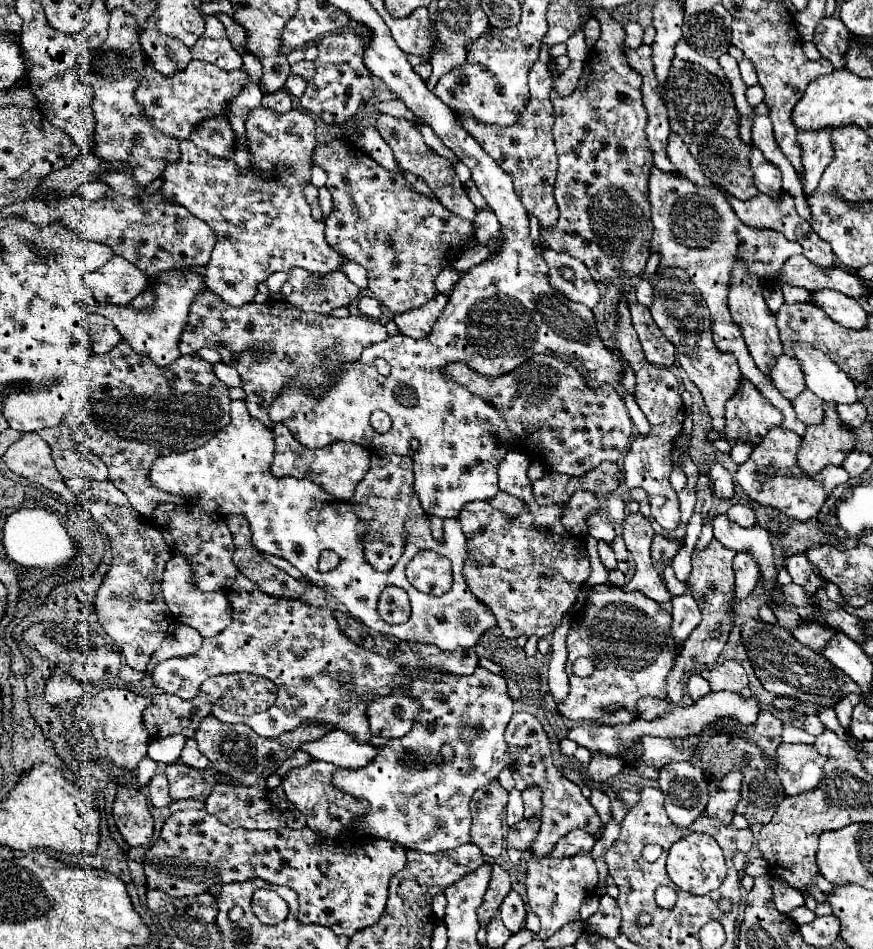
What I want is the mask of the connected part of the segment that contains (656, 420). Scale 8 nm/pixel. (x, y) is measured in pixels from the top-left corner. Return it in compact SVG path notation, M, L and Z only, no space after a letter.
M623 297L619 299L619 325L617 325L615 335L617 335L617 345L619 345L621 357L631 365L631 369L635 371L635 377L637 377L637 389L635 389L637 405L651 425L651 431L649 431L647 437L637 437L629 445L629 451L625 455L625 461L623 461L625 483L627 483L629 489L643 487L649 493L649 499L651 499L651 517L663 529L673 531L679 525L681 513L679 513L677 493L669 485L669 475L671 475L671 469L673 469L671 451L673 451L673 443L675 443L677 435L681 433L681 427L683 427L683 421L685 421L685 405L681 403L679 383L677 383L677 377L669 369L651 365L645 359L641 343L637 339L637 333L631 325L627 301Z

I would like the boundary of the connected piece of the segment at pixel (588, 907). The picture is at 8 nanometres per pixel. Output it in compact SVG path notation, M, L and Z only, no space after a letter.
M593 895L593 897L587 897L585 901L583 901L583 905L581 905L581 909L579 909L579 915L581 915L581 921L585 923L595 911L597 911L597 907L599 907L599 899L597 899L597 895Z

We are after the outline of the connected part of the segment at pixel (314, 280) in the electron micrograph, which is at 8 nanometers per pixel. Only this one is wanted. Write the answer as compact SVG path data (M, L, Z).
M293 269L289 271L289 283L293 285L293 293L287 301L301 311L329 315L333 309L347 307L359 297L359 287L353 285L341 271L317 275Z

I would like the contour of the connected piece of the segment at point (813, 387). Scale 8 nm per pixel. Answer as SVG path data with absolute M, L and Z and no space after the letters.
M793 343L795 359L805 375L805 385L823 401L855 403L855 383L821 351L809 343Z

